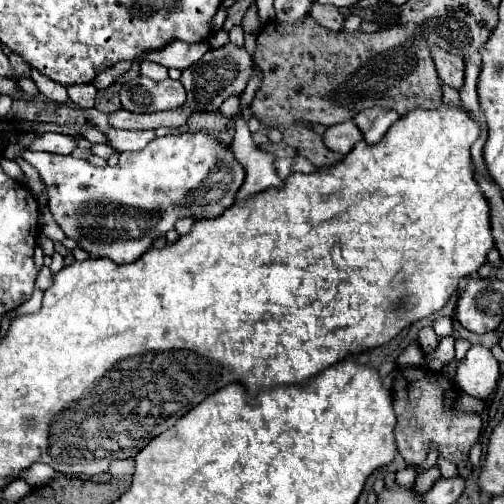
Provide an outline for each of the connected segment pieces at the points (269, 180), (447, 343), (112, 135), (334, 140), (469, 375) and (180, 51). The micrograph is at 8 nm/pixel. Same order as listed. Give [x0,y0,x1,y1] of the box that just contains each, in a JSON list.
[[232,118,284,202],[434,336,454,364],[106,130,156,152],[324,120,362,154],[456,346,500,398],[142,42,210,70]]

